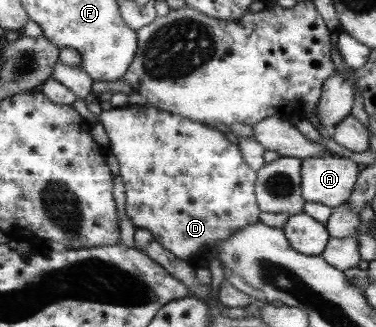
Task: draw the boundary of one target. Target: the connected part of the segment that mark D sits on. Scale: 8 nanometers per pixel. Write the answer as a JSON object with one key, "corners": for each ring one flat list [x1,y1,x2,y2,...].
{"corners":[[151,104,125,105,102,110,98,117,110,141,110,151,117,157,120,175,126,189,126,211,136,228,148,229,154,240,177,259,189,262,194,257,207,255,210,247,218,247,234,233,248,225,259,223,255,181,257,173,219,130,213,131,201,123,169,111,161,111]]}

